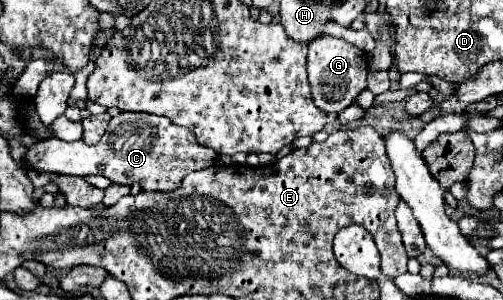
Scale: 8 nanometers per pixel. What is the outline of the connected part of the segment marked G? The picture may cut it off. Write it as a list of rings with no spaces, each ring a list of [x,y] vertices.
[[[319,35],[309,43],[307,73],[315,105],[325,113],[341,113],[367,87],[367,53],[345,39]]]

